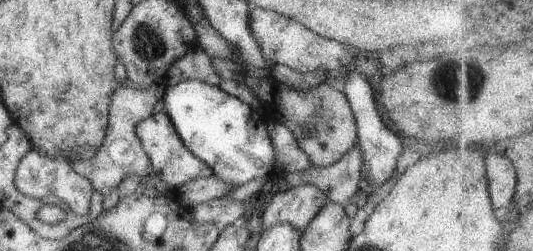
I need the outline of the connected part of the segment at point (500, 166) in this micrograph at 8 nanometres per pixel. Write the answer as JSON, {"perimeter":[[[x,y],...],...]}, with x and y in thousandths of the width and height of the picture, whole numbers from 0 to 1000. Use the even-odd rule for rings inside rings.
{"perimeter":[[[919,610],[912,618],[916,713],[919,713],[917,765],[931,825],[953,825],[968,769],[970,673],[961,641],[953,641],[947,618]]]}

